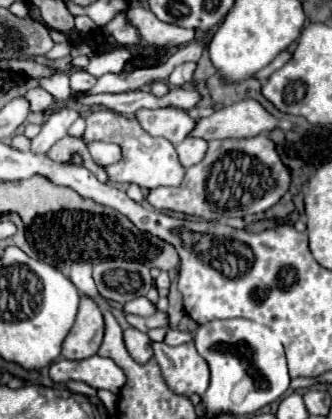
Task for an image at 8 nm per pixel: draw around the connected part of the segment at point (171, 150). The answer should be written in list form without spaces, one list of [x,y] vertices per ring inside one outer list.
[[[101,109],[101,111],[91,111],[87,117],[87,127],[85,127],[85,141],[97,141],[99,137],[115,137],[115,141],[123,147],[123,159],[111,167],[107,167],[109,179],[113,183],[135,183],[143,189],[155,189],[161,185],[173,187],[183,181],[185,169],[181,167],[175,147],[163,139],[163,137],[151,137],[147,131],[143,131],[137,123],[137,119],[127,119],[119,113],[113,113],[111,109]]]

